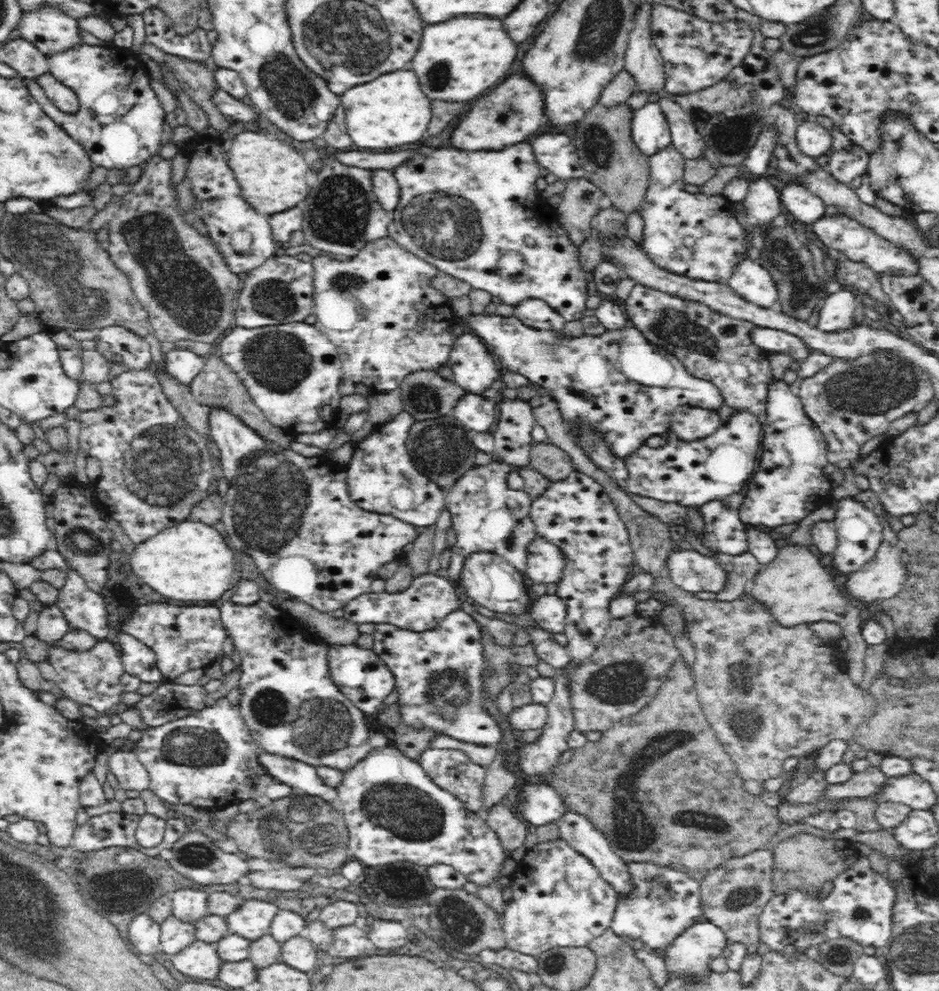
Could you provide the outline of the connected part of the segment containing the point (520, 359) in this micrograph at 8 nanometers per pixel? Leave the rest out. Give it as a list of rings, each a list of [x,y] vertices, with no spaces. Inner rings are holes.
[[[472,314],[472,316],[463,321],[468,325],[470,331],[473,331],[474,334],[486,341],[485,344],[499,356],[503,371],[524,376],[532,382],[532,384],[536,384],[536,386],[540,386],[540,388],[544,388],[544,390],[548,392],[546,400],[554,400],[556,407],[558,407],[558,411],[560,411],[560,418],[562,419],[562,422],[564,422],[564,425],[566,425],[568,435],[572,437],[572,440],[574,440],[576,445],[580,446],[583,452],[585,452],[585,447],[582,447],[584,443],[587,443],[588,441],[592,441],[592,443],[598,441],[598,443],[602,443],[612,455],[626,460],[629,456],[632,456],[642,444],[646,443],[646,440],[648,440],[650,436],[666,435],[666,428],[670,427],[671,416],[677,406],[688,405],[717,410],[724,404],[719,388],[714,383],[702,380],[693,374],[690,374],[689,369],[685,367],[685,364],[676,355],[673,355],[665,348],[652,344],[652,341],[648,340],[648,338],[644,336],[644,333],[642,333],[642,331],[635,325],[630,324],[630,322],[623,328],[607,330],[607,332],[600,335],[592,336],[584,334],[583,336],[574,337],[568,336],[564,330],[552,331],[532,328],[529,325],[524,324],[524,322],[516,316],[504,317],[499,316],[498,314],[493,316]]]

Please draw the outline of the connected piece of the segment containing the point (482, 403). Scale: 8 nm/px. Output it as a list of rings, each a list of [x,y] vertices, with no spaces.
[[[473,393],[463,396],[460,399],[452,415],[470,435],[488,433],[488,430],[496,422],[494,402]]]

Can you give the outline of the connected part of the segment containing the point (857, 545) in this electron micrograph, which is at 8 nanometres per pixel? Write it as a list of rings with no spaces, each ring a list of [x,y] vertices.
[[[852,498],[839,501],[838,506],[837,511],[834,511],[834,519],[832,520],[834,525],[838,527],[838,548],[833,553],[833,566],[841,572],[857,572],[857,570],[860,570],[862,566],[870,562],[870,560],[873,560],[876,554],[878,554],[878,550],[880,550],[882,542],[885,540],[886,526],[880,516],[868,510],[866,505],[856,503]]]

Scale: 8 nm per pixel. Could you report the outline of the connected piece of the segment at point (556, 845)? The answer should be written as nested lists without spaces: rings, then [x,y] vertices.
[[[560,836],[527,849],[521,861],[517,862],[510,885],[512,898],[505,902],[500,918],[507,947],[534,956],[558,946],[588,947],[591,940],[602,936],[609,928],[619,896],[619,892],[602,878],[592,861]]]

